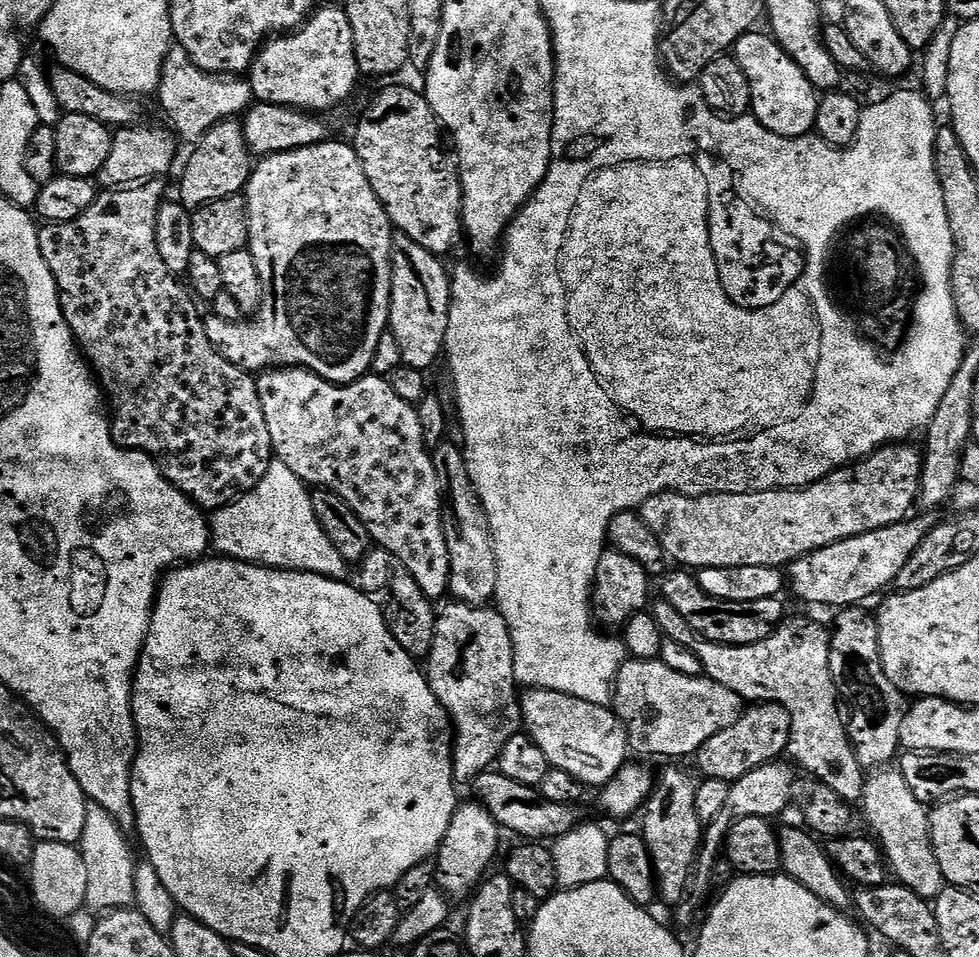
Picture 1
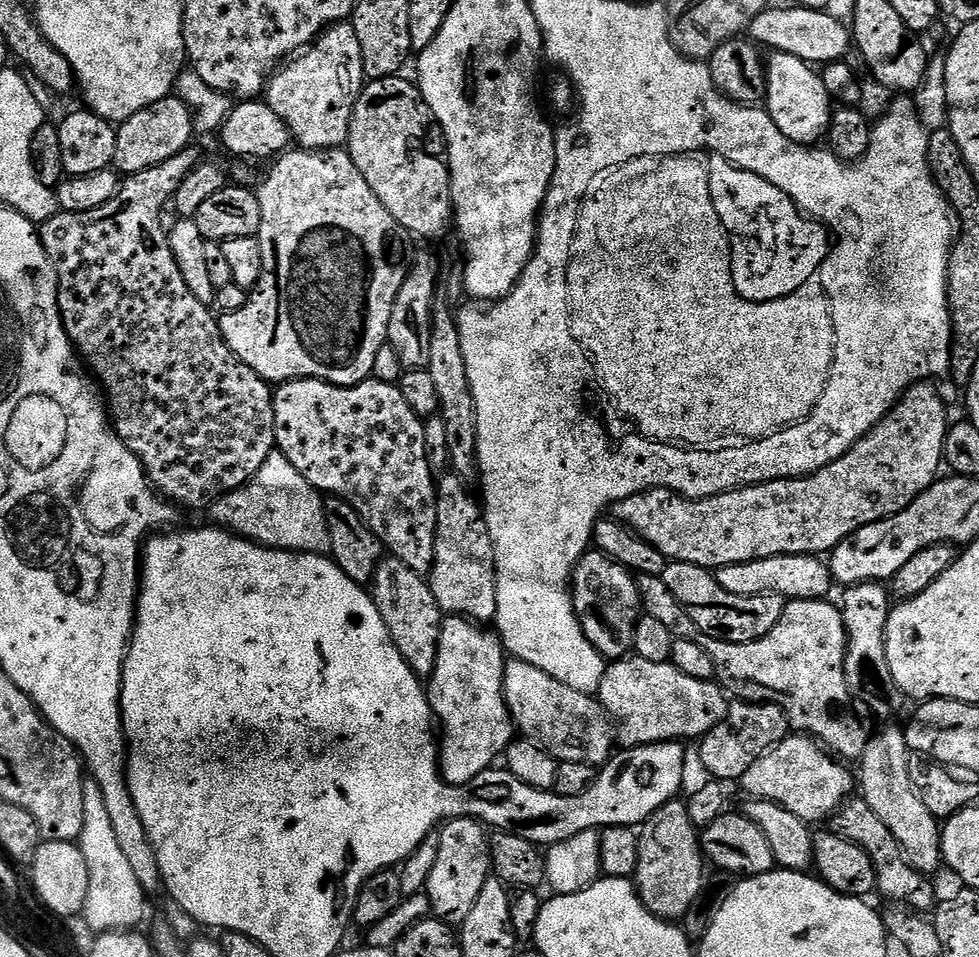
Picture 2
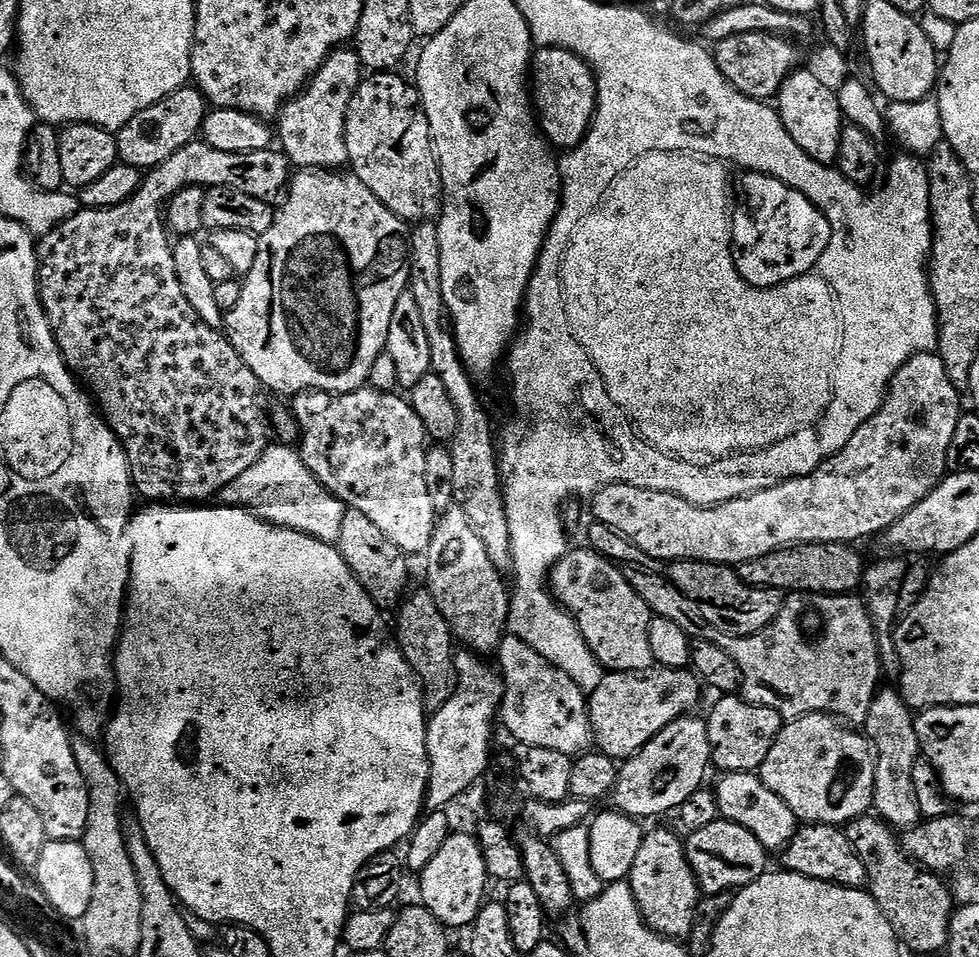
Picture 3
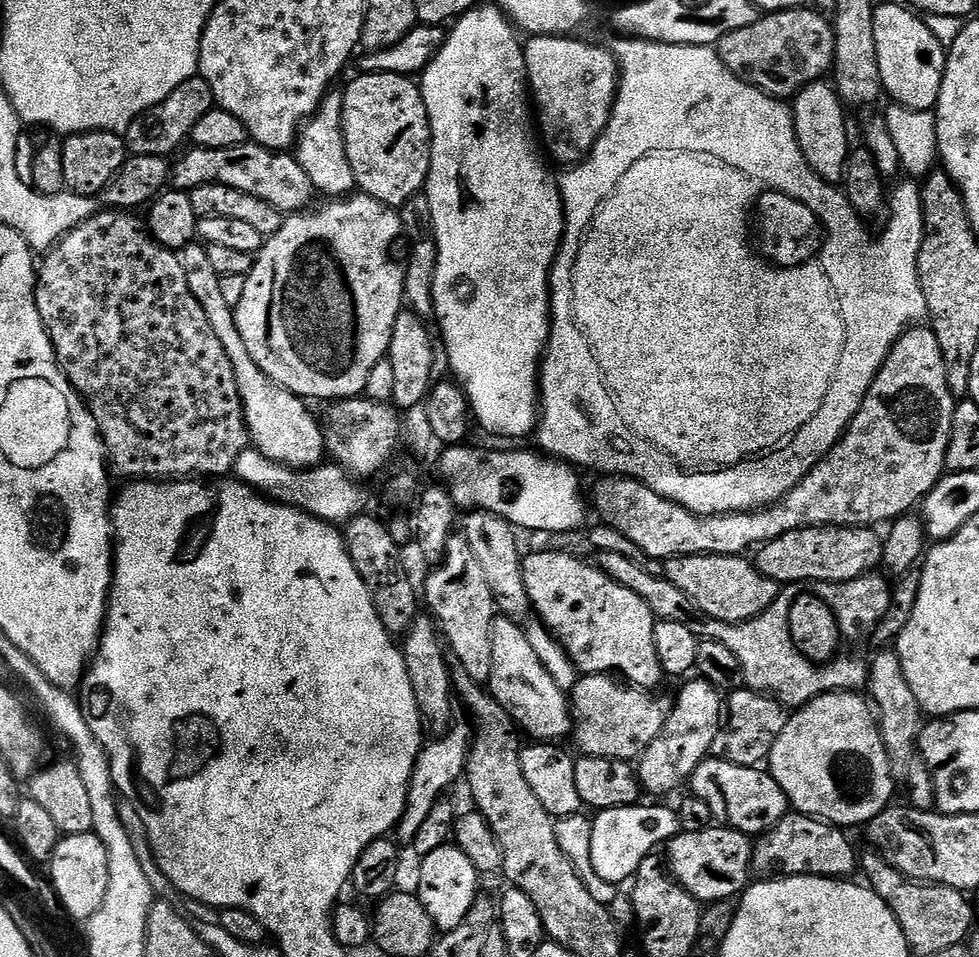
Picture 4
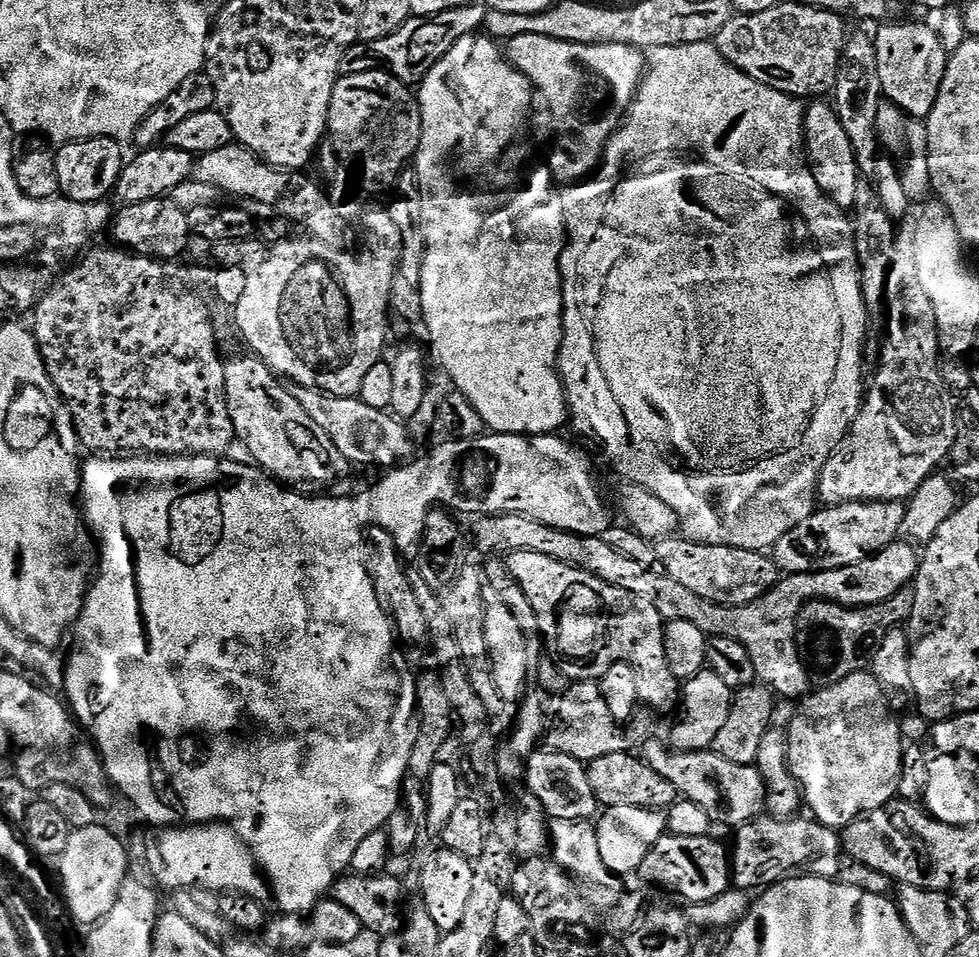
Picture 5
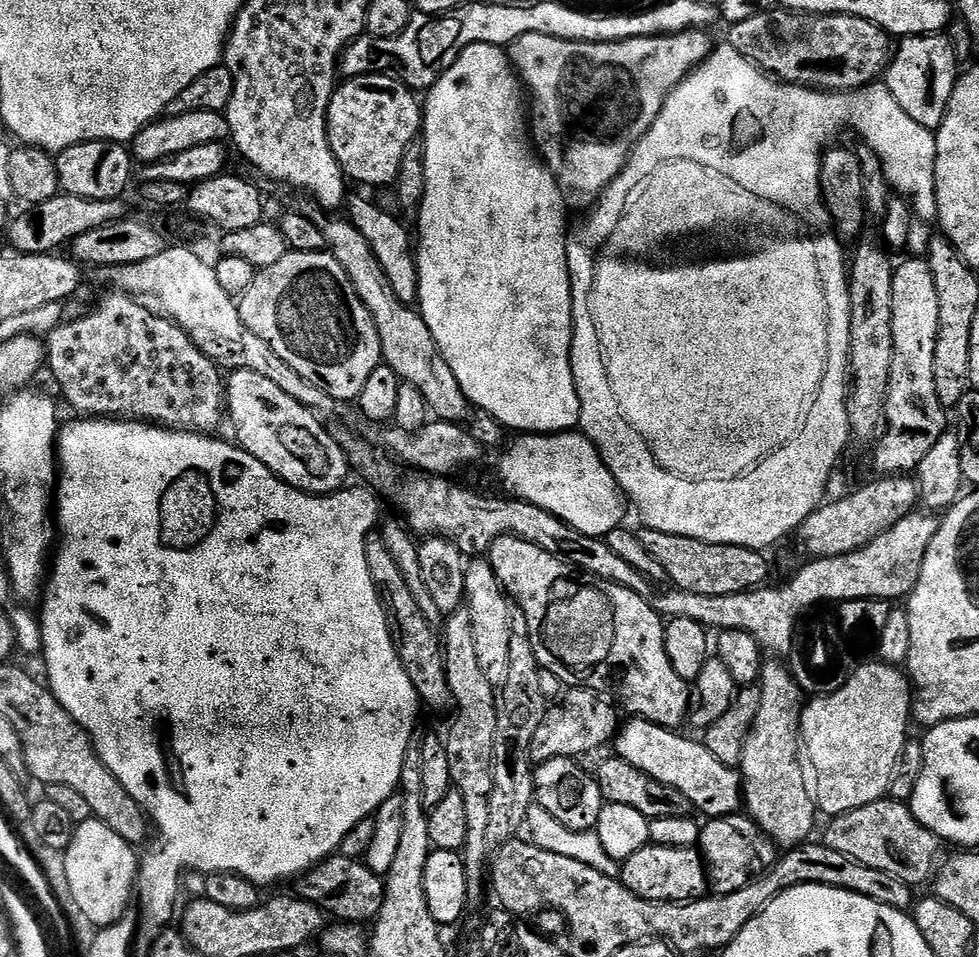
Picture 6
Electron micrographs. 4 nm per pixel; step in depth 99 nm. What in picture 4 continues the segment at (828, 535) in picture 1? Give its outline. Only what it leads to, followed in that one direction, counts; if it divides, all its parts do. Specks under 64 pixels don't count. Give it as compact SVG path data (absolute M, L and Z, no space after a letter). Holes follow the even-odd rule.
M912 326L900 335L898 342L890 350L890 354L886 358L884 365L878 370L878 374L874 378L874 382L870 386L870 390L858 410L858 414L850 422L846 435L816 463L814 470L810 470L810 474L806 474L806 478L802 478L802 482L798 482L798 486L794 486L794 490L787 492L776 504L751 512L726 512L723 516L697 516L696 513L691 512L689 508L684 508L680 504L666 499L662 494L658 494L654 490L647 488L642 482L631 480L629 476L613 476L611 474L601 475L599 479L597 479L600 481L593 486L592 496L590 492L590 504L591 507L592 504L596 507L596 512L600 515L599 519L603 521L603 523L614 530L618 530L618 534L626 534L630 538L630 542L634 542L634 546L638 546L638 550L642 550L654 562L663 562L675 556L689 556L690 554L743 556L751 553L757 546L766 545L774 538L782 538L782 534L790 534L790 530L798 530L799 528L834 528L837 526L854 528L857 526L877 526L876 524L882 523L883 520L885 520L885 522L891 522L898 519L900 516L909 515L909 513L915 509L912 507L914 507L915 504L917 507L917 505L923 501L924 497L927 496L929 490L945 475L946 469L944 463L946 462L946 450L950 446L952 419L954 418L954 410L956 409L957 403L957 397L950 394L950 386L946 378L946 362L942 362L942 346L938 346L938 338L932 332L931 327Z

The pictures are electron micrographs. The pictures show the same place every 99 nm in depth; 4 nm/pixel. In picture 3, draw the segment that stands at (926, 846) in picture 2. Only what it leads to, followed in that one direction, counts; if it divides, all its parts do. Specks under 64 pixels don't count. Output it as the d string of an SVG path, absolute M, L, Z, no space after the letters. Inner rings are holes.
M877 691L870 706L866 735L876 753L872 799L875 815L896 830L915 828L922 817L918 810L918 797L914 794L914 762L921 759L922 753L913 709L908 707L899 691Z

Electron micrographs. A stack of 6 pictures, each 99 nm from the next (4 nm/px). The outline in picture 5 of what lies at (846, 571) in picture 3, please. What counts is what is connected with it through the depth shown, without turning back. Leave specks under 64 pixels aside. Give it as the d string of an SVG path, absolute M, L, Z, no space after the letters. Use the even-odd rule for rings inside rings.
M850 502L824 506L813 510L810 518L806 518L806 522L798 522L794 530L786 530L786 534L782 534L782 538L778 538L776 545L770 549L770 555L781 573L790 576L854 566L886 546L897 543L903 517L904 504L900 502Z

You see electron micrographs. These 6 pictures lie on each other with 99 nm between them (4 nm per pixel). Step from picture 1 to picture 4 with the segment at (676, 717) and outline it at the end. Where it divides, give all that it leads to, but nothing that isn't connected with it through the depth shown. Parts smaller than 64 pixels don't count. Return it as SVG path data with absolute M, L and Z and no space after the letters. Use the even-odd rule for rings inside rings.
M594 672L581 675L576 685L570 689L570 736L576 739L577 753L594 758L636 762L643 756L650 742L658 738L662 726L666 726L666 718L672 712L674 703L671 695L656 696L660 694L619 682L624 683L615 675Z

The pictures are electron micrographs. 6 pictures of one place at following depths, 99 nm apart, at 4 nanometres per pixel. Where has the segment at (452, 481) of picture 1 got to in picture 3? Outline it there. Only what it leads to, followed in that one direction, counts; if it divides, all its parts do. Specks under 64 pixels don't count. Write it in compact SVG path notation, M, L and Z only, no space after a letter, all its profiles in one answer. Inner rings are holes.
M450 507L439 513L434 538L426 553L428 559L428 584L426 590L438 602L442 618L450 626L453 637L460 640L469 652L488 658L499 649L508 632L508 614L510 612L509 585L504 584L505 577L490 562L482 538L474 534L470 518L461 508Z

